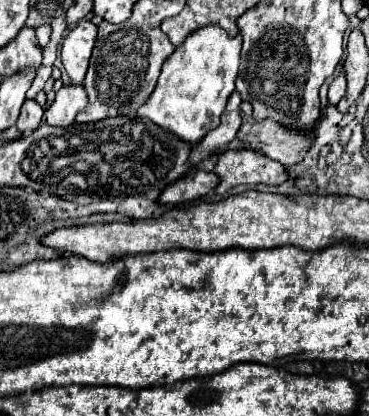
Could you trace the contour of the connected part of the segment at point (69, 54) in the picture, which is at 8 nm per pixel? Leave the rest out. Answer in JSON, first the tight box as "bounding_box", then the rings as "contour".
{"bounding_box":[60,20,98,86],"contour":[[[82,20],[68,32],[68,36],[62,42],[60,58],[74,86],[84,82],[88,60],[92,56],[92,48],[96,42],[96,32],[98,28],[92,22]]]}

